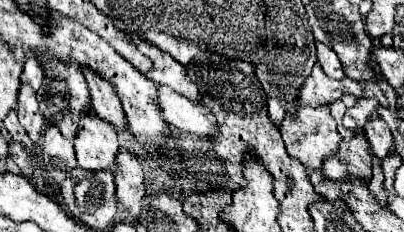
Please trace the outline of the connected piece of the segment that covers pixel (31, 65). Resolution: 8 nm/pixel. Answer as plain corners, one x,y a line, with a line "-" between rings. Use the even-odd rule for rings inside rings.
30,57
26,61
26,65
24,65
24,71
22,71
20,81
26,83
26,85
32,85
32,89
36,91
42,85
42,79
44,79
44,71
42,71
40,63
34,61
34,57

